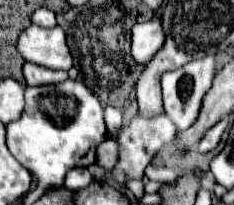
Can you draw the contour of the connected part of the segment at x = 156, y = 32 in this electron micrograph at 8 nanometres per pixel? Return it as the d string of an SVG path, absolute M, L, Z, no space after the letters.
M155 16L153 20L143 24L135 24L131 54L133 58L137 58L139 64L147 64L147 60L151 60L161 50L163 44L165 44L165 32L161 16Z

